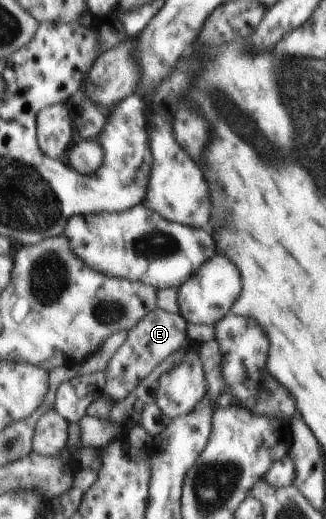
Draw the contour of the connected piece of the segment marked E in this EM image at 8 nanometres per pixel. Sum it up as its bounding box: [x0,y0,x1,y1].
[105,309,189,402]

